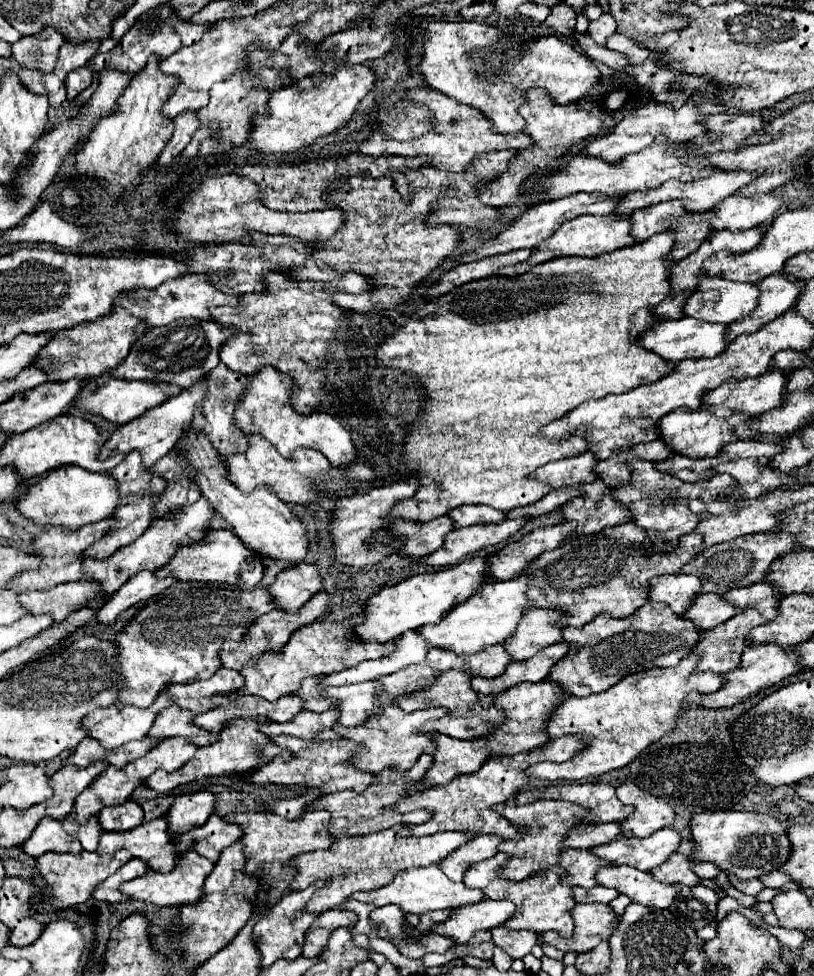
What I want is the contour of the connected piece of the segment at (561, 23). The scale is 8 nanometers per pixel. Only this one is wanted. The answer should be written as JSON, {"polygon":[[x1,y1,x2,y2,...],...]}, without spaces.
{"polygon":[[561,2,561,4,557,4,557,6,551,10,551,14,549,14,549,18,545,20,545,24,547,24,549,28,559,30,561,34,571,36,573,28,575,28,575,18,577,18,575,12,573,12,565,2]]}

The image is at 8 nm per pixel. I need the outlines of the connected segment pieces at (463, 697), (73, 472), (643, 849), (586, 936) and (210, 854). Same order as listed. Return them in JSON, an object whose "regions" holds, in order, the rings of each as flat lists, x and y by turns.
{"regions":[[[447,670,443,674,437,674,429,686,425,686,425,688,409,694,407,698,401,698,399,708,405,710,405,712,425,710,425,708,433,708,433,706,445,708,447,710,447,716,443,716,439,720,433,720,433,722,427,722,425,724,425,732,427,730,437,730,437,732,449,734,453,738,465,738,465,740,481,738,491,728,495,728,495,726,499,726,503,722,503,714,497,708,483,710,483,706,477,700,477,692,469,686,469,682,471,682,471,676,469,674,465,674,461,670]],[[61,466,41,478,37,484,29,486,29,490,19,496,17,510,35,524,61,526,73,532,85,524,109,518,117,508,117,500,117,484,113,484,107,474,95,474,79,466]],[[673,828,657,830,647,838,617,838,609,844,591,848,591,852,613,864,613,866,633,866,637,870,651,870,665,862,679,846,679,834]],[[575,904,569,914,575,922,575,932,569,940,557,932,543,932,539,940,561,952,589,952,601,938,609,938,617,928,615,914,607,904]],[[213,814,201,828,193,828,191,832,177,834,175,836,175,850,181,854,187,850,193,850,211,862,217,862,221,852,229,848,233,842,237,842,243,836,241,828,237,824,223,822,221,816]]]}

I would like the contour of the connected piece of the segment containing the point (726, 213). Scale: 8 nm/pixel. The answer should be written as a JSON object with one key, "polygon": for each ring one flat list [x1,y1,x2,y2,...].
{"polygon":[[733,194,723,202,717,202,717,206,713,206,713,218,709,220,709,226,715,232,743,232,761,224,769,224,779,208,781,200,773,194,755,194,751,198]]}

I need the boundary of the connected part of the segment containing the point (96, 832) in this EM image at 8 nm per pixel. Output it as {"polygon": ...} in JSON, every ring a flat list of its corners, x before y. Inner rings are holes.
{"polygon":[[93,816,93,818,89,818,83,826,79,826,79,824,77,824,77,822,73,822,73,820,67,820,65,830,67,830,69,834,73,834,73,836,81,842,83,850,95,852,97,842,99,842,99,836,101,836,101,828,99,828,99,822,97,822,97,818,95,818,95,816]]}

